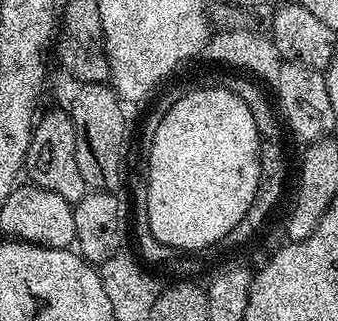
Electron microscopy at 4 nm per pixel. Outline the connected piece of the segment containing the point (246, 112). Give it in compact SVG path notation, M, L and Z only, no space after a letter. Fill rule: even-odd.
M204 85L196 91L191 91L188 95L183 95L167 112L163 115L163 120L155 127L155 132L151 135L151 152L147 155L147 227L151 230L151 235L159 243L164 243L167 247L176 247L179 253L199 253L202 247L211 247L222 244L223 238L245 217L249 205L253 205L254 194L257 192L259 173L259 146L261 142L260 124L256 123L249 105L237 93L230 92L222 85Z

